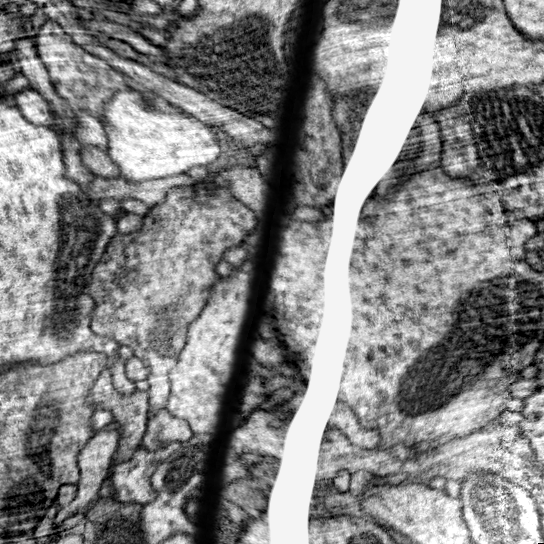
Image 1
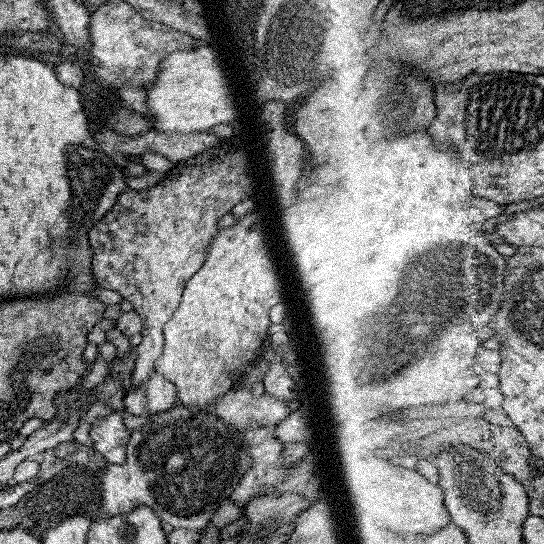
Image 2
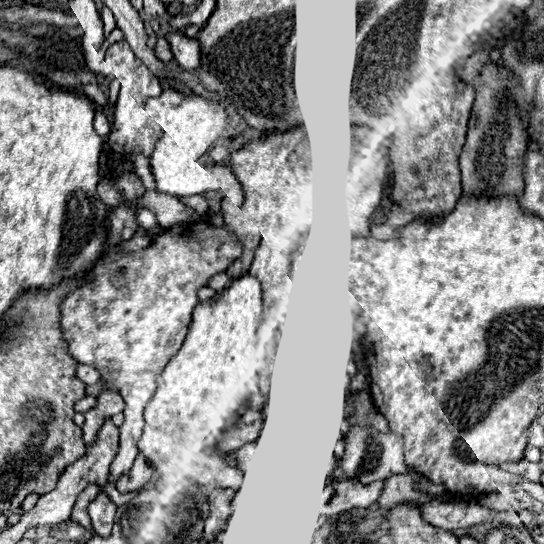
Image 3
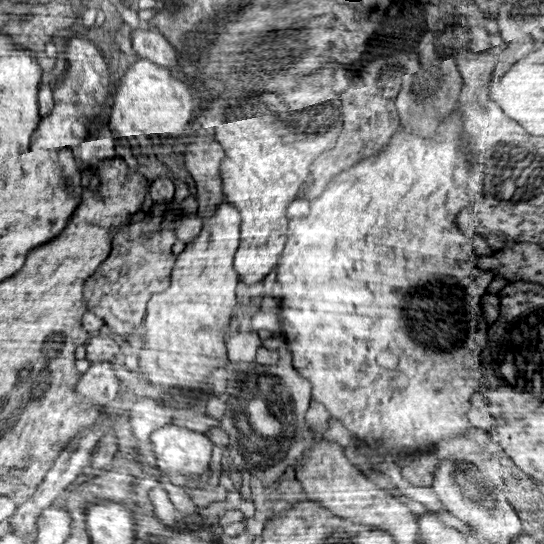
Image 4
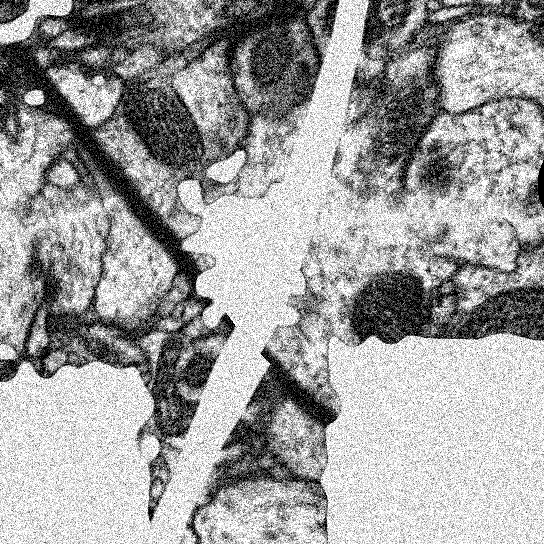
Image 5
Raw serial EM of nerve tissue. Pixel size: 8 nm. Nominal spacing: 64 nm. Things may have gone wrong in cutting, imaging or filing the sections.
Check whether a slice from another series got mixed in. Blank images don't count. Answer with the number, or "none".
none

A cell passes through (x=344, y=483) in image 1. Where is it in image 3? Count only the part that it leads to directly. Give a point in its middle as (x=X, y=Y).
(x=397, y=490)

